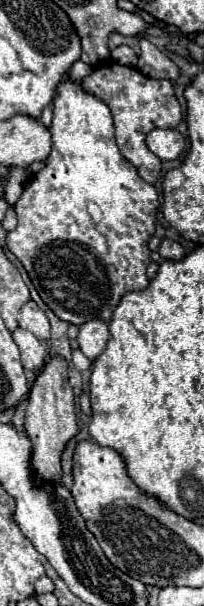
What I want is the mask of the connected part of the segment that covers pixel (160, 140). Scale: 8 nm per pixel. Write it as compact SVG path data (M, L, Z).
M154 129L154 131L150 131L146 135L146 145L162 161L178 159L178 155L186 149L186 141L176 129Z

